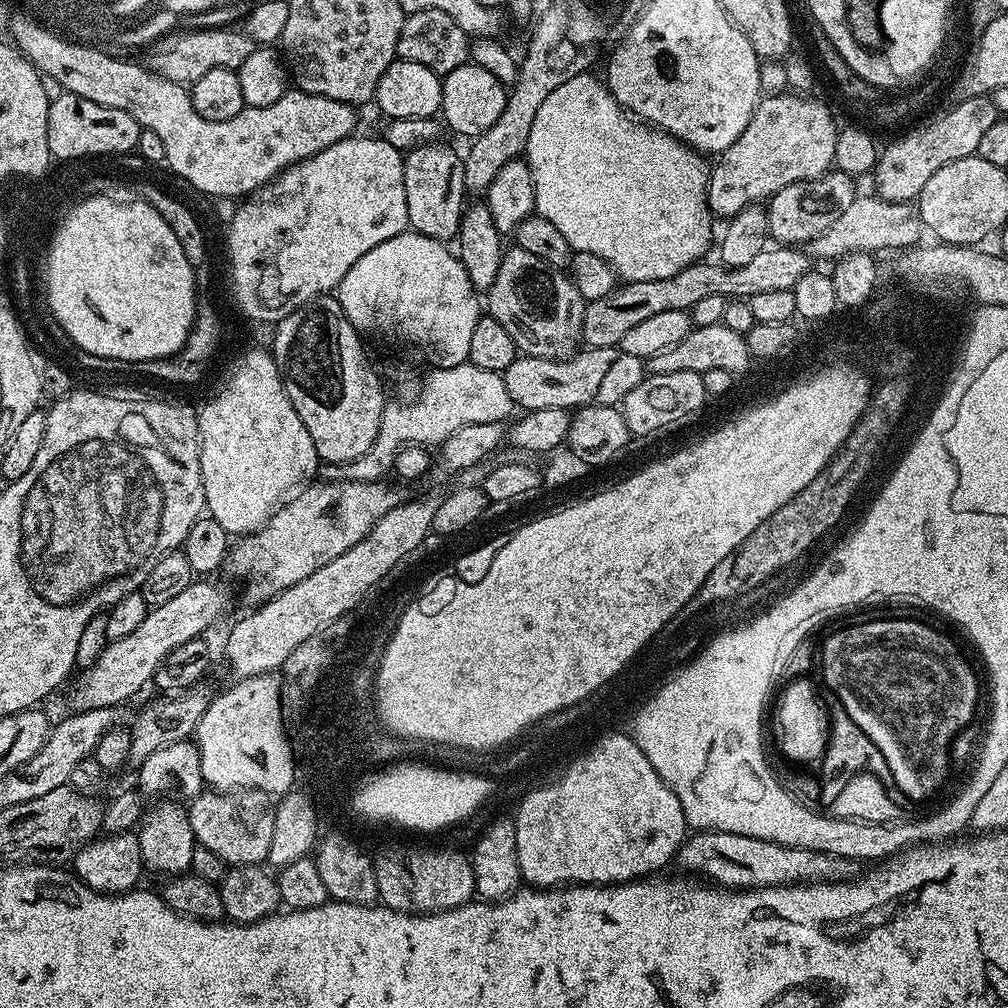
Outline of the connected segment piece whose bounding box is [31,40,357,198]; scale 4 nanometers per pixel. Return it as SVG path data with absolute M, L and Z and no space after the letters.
M64 40L58 46L50 46L50 54L54 56L54 60L31 62L51 83L53 80L54 83L61 84L59 87L63 91L78 98L90 98L90 102L98 102L98 106L114 106L118 110L126 110L130 118L140 123L141 129L154 130L154 134L162 138L162 146L166 146L164 164L172 167L190 187L205 192L212 196L211 198L247 197L264 184L272 182L292 164L300 163L336 142L342 142L357 131L357 109L353 105L334 102L334 98L322 98L318 94L299 90L286 91L284 96L268 106L246 106L234 118L226 118L226 122L210 122L202 118L202 114L198 114L191 91L185 85L162 78L143 63L131 64L131 59L99 53L85 45L71 44Z

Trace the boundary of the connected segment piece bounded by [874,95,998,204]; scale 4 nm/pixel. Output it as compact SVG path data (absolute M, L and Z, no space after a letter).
M991 95L975 96L951 105L949 112L941 114L937 120L912 128L905 136L897 138L893 144L883 145L874 169L876 176L875 195L883 200L893 200L907 204L919 197L922 186L933 176L934 170L946 166L946 162L958 162L958 158L975 156L978 142L986 135L986 130L994 126L998 113Z

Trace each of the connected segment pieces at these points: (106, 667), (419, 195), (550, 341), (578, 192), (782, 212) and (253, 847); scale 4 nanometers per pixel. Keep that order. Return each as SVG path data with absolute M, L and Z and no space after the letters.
M208 578L197 579L182 594L170 602L149 607L146 618L126 638L109 640L100 657L75 677L76 689L72 692L72 708L88 712L91 708L116 708L123 700L136 696L147 684L153 683L158 666L182 642L201 639L204 631L228 608L228 596Z
M433 142L419 148L408 149L404 156L406 207L409 210L408 228L435 240L451 241L460 231L460 218L466 207L464 187L464 162L461 153L447 148L441 142Z
M515 246L509 247L500 257L498 274L486 293L486 312L505 327L514 338L517 349L523 354L544 359L564 360L578 352L584 335L584 305L582 294L574 286L567 271L552 268L542 258Z
M593 74L575 76L570 78L570 82L562 82L546 102L538 109L538 114L534 118L534 126L530 126L530 138L526 156L528 167L532 170L534 178L534 190L536 191L536 212L546 218L562 233L562 238L575 251L589 252L598 254L605 262L616 271L617 277L621 281L629 280L657 280L658 278L670 278L686 266L703 261L708 252L708 247L713 247L714 236L712 240L712 223L714 217L708 208L708 177L710 175L710 164L701 153L694 151L689 144L684 144L676 140L668 132L661 132L659 128L652 127L651 124L643 123L629 114L624 107L614 98L614 94L608 88L603 79L600 80Z
M829 170L817 180L794 182L790 186L782 186L767 201L768 235L777 245L800 246L811 242L828 229L844 211L850 207L858 195L857 181L839 170Z
M246 788L222 792L219 790L205 790L187 805L186 811L190 818L190 826L196 835L197 845L201 849L213 852L220 860L225 860L225 865L238 864L263 865L268 859L270 838L274 838L274 800L267 792L259 792L257 788Z

